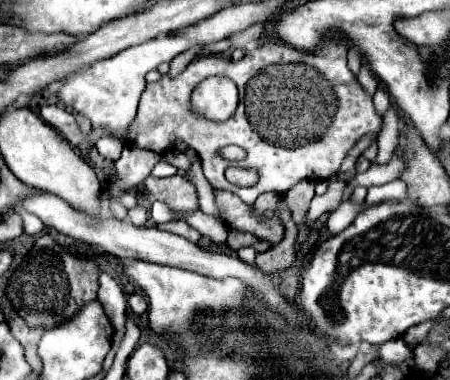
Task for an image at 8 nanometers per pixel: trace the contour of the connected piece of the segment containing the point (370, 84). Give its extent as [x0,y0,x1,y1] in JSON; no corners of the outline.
[358,61,378,95]

